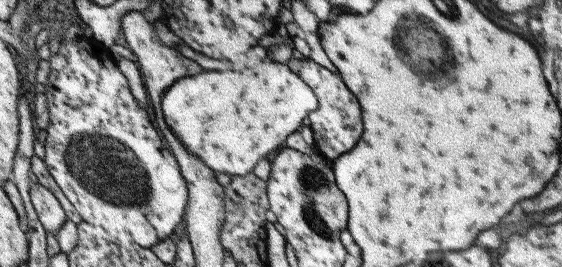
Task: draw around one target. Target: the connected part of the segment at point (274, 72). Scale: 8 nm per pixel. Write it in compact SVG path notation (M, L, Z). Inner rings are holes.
M251 46L247 52L231 54L225 58L232 63L232 70L235 72L207 70L199 76L186 76L179 79L173 88L169 88L169 96L165 96L164 119L169 120L169 128L172 133L179 137L181 144L189 152L200 158L215 172L223 172L231 176L245 176L254 172L255 166L265 156L273 154L283 146L287 137L293 134L303 118L317 110L319 98L313 94L298 73L292 71L287 63L283 64L275 60L269 60L266 51L266 58L263 58L257 66L248 67L249 60L259 60Z

